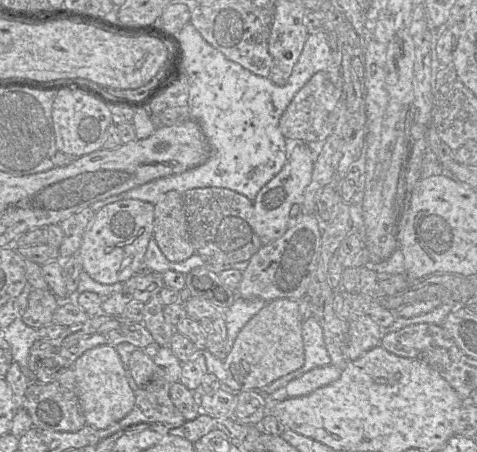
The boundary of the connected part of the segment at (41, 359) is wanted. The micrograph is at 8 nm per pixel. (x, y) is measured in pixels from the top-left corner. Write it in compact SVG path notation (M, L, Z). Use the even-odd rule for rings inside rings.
M121 315L91 316L83 323L66 327L57 338L39 339L34 342L28 356L29 383L47 384L70 368L87 350L101 345L116 346L124 342L145 348L155 343L155 340L142 323L129 321Z

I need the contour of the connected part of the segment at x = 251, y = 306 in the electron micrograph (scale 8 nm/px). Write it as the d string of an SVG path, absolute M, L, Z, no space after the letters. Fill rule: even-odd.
M237 297L234 303L227 307L224 314L226 323L226 353L232 348L235 338L243 326L255 316L268 302L261 299L244 299Z

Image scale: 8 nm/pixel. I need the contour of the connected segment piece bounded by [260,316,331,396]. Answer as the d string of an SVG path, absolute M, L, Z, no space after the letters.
M313 316L303 321L302 338L305 352L303 366L260 389L260 393L265 396L271 395L277 389L283 387L291 380L300 377L304 373L314 368L331 364L331 358L324 342L323 330Z

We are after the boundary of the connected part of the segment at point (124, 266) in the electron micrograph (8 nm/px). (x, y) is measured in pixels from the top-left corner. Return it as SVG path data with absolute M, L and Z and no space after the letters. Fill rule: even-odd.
M121 200L104 206L95 213L78 250L84 272L100 284L124 283L134 276L137 267L144 262L149 241L152 239L154 204L141 200Z

